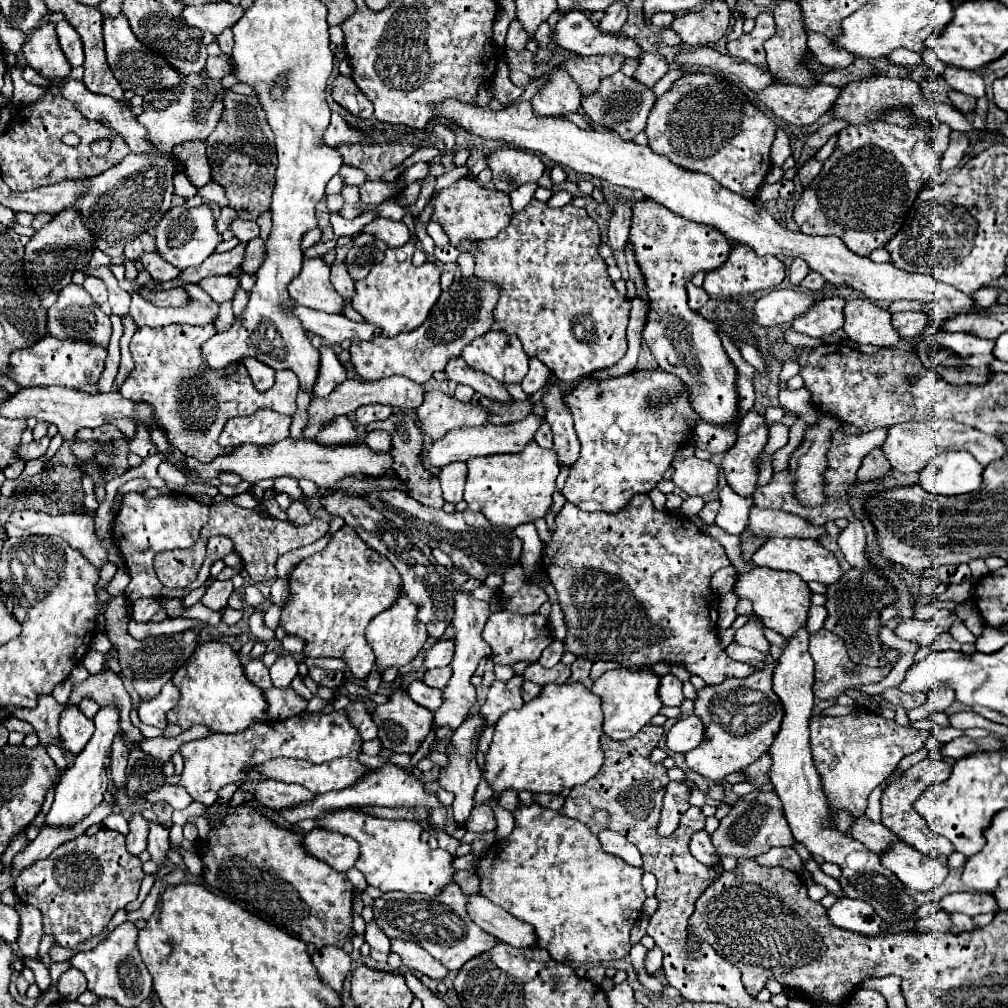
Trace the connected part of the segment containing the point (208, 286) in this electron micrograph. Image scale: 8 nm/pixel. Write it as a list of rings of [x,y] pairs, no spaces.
[[[219,275],[219,277],[207,277],[199,283],[199,287],[209,293],[209,297],[215,303],[225,303],[233,301],[237,289],[239,289],[239,279],[233,275]]]

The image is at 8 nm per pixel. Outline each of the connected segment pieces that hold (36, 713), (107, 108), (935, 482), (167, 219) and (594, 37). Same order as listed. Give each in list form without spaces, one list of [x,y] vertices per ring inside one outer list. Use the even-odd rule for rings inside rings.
[[[39,697],[39,703],[35,709],[19,709],[19,707],[7,707],[13,717],[19,717],[33,725],[33,729],[39,735],[39,743],[45,747],[47,743],[59,741],[59,715],[65,709],[59,705],[53,697]]]
[[[69,79],[61,87],[61,93],[83,113],[83,117],[103,121],[114,133],[123,137],[129,145],[135,145],[141,139],[141,153],[147,153],[147,149],[149,149],[147,133],[145,133],[143,125],[137,123],[130,108],[119,105],[115,99],[111,99],[107,95],[91,93],[83,85],[83,81],[75,81],[75,79]]]
[[[947,451],[921,471],[921,485],[935,495],[961,495],[979,489],[983,465],[963,451]]]
[[[173,205],[173,209],[167,211],[157,225],[155,243],[157,243],[157,253],[177,269],[187,269],[203,263],[221,243],[221,235],[215,231],[213,209],[209,205],[197,205],[197,207]]]
[[[571,11],[559,19],[553,31],[557,45],[575,51],[579,55],[623,55],[625,59],[637,59],[643,55],[641,45],[633,37],[601,35],[599,29],[581,11]]]

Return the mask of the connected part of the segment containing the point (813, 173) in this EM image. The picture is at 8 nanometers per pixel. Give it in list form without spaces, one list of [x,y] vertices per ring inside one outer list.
[[[813,157],[813,159],[809,159],[809,161],[799,169],[797,177],[799,177],[799,181],[801,181],[803,187],[809,187],[811,181],[819,175],[819,171],[821,171],[821,163]]]

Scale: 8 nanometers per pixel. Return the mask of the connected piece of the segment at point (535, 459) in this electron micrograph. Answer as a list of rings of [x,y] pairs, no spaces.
[[[529,441],[521,453],[471,457],[467,469],[465,501],[471,511],[483,513],[495,525],[515,529],[521,523],[543,517],[551,507],[551,495],[559,475],[559,463],[553,449],[543,449],[535,441]]]

